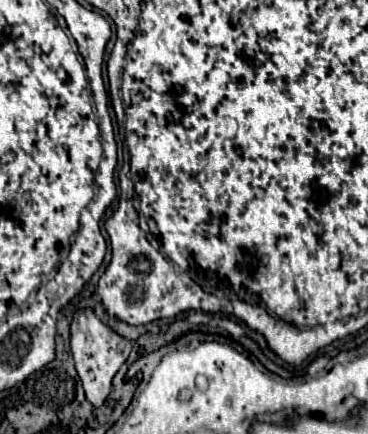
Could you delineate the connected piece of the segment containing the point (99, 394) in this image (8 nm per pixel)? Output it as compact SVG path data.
M88 310L86 314L88 314L88 334L78 332L78 329L74 327L76 324L71 324L70 350L72 350L76 372L78 372L80 380L82 380L82 386L84 386L88 402L92 406L102 406L106 396L108 396L108 392L110 392L114 374L126 362L126 358L128 358L128 354L132 350L132 342L128 338L116 334L104 322L100 322L100 320L94 322L94 312Z

